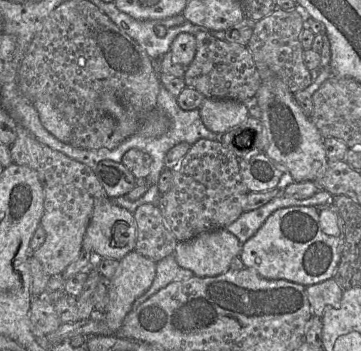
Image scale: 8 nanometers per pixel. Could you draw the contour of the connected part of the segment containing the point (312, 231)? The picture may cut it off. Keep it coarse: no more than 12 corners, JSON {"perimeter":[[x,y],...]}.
{"perimeter":[[331,203],[274,211],[247,268],[305,287],[333,277],[344,224]]}

